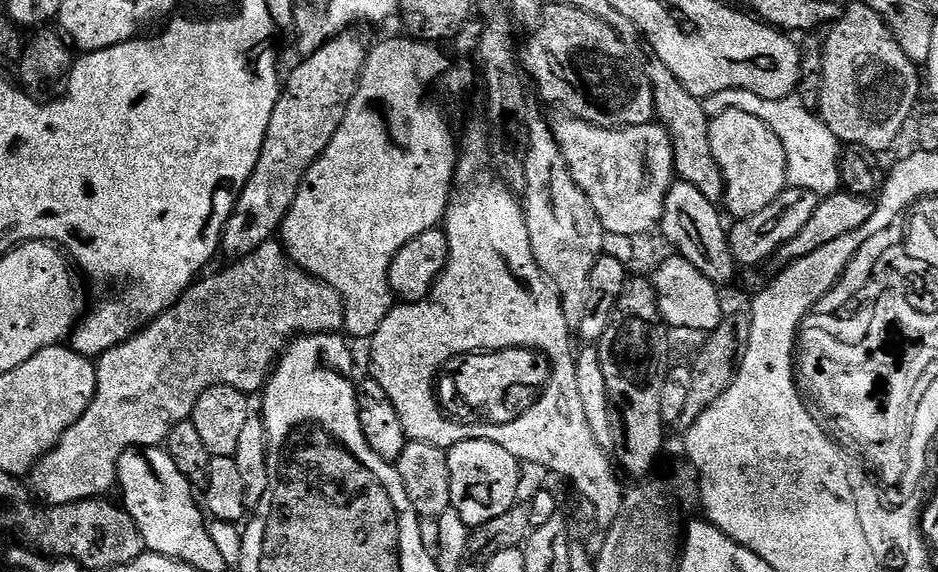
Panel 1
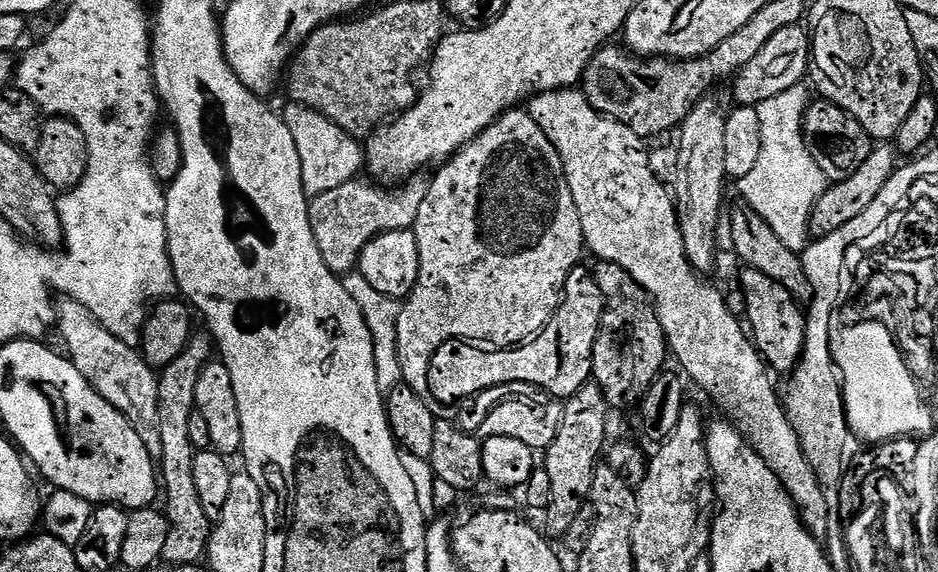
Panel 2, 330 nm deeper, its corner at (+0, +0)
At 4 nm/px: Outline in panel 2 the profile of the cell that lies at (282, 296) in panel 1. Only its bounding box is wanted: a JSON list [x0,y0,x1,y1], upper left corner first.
[308,175,429,274]

